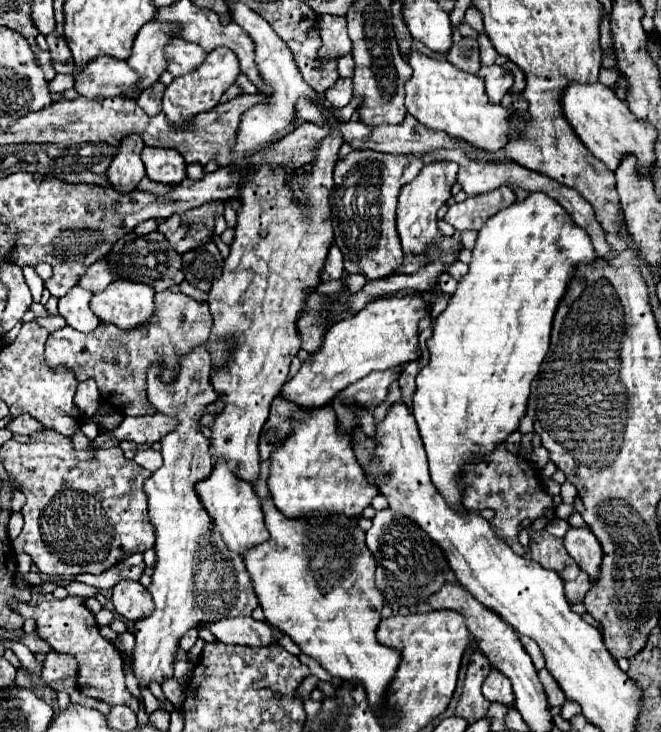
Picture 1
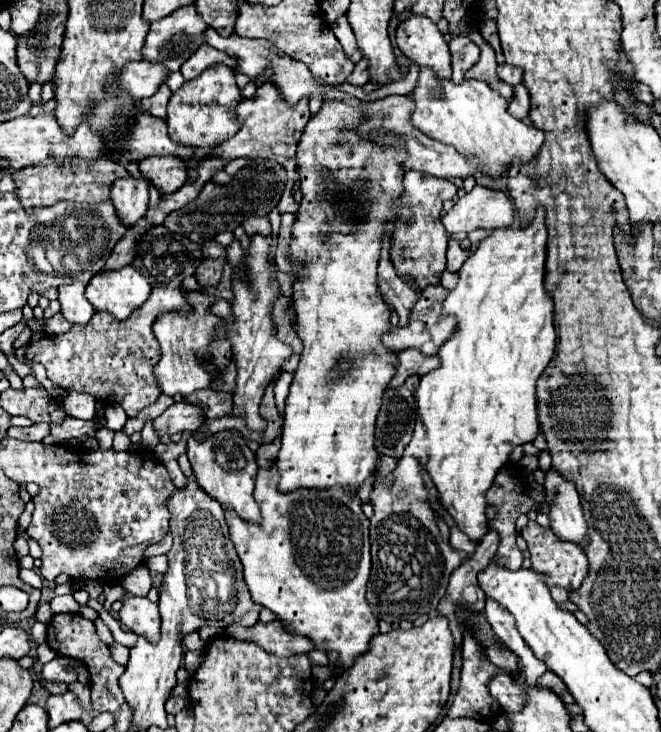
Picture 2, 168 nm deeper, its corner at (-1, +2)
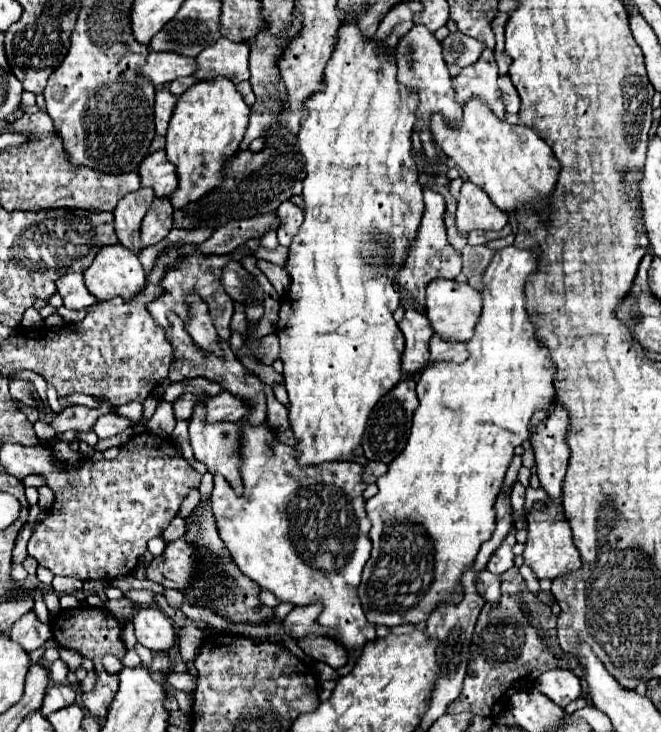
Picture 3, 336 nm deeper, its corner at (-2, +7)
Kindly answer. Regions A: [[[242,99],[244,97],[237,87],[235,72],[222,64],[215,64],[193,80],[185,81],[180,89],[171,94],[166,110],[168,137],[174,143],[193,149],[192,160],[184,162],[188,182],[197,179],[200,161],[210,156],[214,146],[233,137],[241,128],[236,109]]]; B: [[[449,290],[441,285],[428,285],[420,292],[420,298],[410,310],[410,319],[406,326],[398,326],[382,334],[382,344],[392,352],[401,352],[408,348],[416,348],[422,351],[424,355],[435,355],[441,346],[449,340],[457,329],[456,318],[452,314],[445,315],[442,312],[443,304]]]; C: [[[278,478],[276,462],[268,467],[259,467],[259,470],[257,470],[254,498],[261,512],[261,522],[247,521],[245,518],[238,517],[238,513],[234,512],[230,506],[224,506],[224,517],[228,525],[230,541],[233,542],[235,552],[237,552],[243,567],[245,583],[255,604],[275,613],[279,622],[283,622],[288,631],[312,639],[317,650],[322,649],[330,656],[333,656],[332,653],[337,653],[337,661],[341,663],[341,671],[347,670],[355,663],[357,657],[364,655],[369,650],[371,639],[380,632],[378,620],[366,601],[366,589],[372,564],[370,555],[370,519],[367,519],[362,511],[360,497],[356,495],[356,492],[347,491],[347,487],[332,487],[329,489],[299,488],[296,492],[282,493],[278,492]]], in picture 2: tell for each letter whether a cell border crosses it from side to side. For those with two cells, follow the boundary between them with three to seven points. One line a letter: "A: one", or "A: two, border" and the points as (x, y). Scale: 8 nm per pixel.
A: one
B: one
C: one

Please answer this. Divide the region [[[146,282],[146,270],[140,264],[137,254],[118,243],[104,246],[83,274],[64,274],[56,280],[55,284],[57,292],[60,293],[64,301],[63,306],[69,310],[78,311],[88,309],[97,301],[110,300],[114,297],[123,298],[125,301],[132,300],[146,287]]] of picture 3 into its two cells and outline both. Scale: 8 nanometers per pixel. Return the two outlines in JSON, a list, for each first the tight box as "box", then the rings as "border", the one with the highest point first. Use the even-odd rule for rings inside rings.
[{"box":[83,243,147,301],"border":[[[120,243],[104,246],[94,257],[89,268],[83,272],[83,277],[86,288],[97,301],[110,300],[114,297],[123,298],[125,301],[132,300],[141,293],[147,282],[146,270],[140,264],[137,254]]]},{"box":[56,273,97,310],"border":[[[69,273],[56,280],[57,292],[62,296],[63,306],[69,310],[83,310],[92,306],[97,299],[90,294],[84,283],[83,274]]]}]

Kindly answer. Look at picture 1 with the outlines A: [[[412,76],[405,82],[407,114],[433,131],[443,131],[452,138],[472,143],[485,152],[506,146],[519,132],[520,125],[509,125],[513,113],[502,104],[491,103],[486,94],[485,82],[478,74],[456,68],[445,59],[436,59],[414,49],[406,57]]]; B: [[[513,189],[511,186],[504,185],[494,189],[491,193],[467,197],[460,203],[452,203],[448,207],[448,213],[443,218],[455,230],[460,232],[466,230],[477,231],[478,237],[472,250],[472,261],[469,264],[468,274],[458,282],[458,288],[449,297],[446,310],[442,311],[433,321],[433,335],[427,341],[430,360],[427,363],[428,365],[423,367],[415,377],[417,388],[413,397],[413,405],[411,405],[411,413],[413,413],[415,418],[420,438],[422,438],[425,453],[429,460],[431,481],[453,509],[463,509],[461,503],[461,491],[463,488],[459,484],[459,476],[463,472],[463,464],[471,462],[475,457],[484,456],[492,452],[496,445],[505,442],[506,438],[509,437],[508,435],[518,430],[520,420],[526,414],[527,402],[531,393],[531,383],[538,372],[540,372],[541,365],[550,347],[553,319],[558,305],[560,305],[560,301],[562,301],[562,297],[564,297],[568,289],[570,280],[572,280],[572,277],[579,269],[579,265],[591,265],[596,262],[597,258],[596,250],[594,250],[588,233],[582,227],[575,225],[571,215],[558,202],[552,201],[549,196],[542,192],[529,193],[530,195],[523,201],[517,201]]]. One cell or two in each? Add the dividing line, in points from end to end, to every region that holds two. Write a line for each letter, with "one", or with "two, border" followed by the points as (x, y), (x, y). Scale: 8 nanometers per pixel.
A: one
B: two, border (516, 201), (490, 216), (482, 224), (478, 232)

